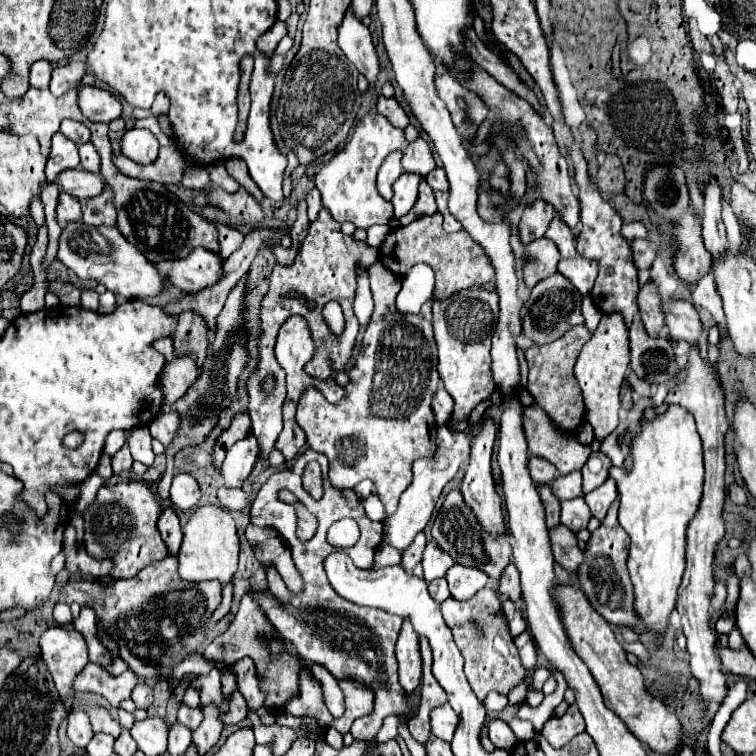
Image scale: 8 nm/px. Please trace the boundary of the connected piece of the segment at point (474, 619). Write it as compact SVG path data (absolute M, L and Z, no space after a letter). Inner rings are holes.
M483 587L469 601L457 601L449 597L441 603L441 615L453 633L453 639L465 659L465 675L473 687L477 699L485 699L489 691L507 695L521 679L525 679L525 667L519 661L517 647L509 633L509 623L503 617L499 593Z

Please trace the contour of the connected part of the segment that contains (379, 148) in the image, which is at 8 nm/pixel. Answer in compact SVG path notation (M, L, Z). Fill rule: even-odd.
M367 113L355 127L353 137L345 143L341 151L337 151L315 175L315 187L321 193L321 205L327 209L335 221L351 221L355 227L371 227L385 225L393 217L393 205L385 201L375 189L375 177L391 151L403 149L405 135L401 129L393 127L385 117L377 113Z

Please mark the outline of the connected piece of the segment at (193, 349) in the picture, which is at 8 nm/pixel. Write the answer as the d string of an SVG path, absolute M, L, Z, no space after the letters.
M185 311L177 317L177 327L173 331L173 343L175 351L179 355L191 355L195 357L197 365L203 365L205 353L207 353L207 327L201 315L195 315L195 311Z

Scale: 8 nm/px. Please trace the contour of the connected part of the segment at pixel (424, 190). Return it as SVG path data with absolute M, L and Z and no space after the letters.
M423 179L421 185L419 185L419 199L417 199L415 207L407 215L401 217L401 225L409 225L409 223L413 223L413 221L417 221L417 219L421 219L425 215L433 215L433 213L437 213L435 195L433 195L433 189Z

